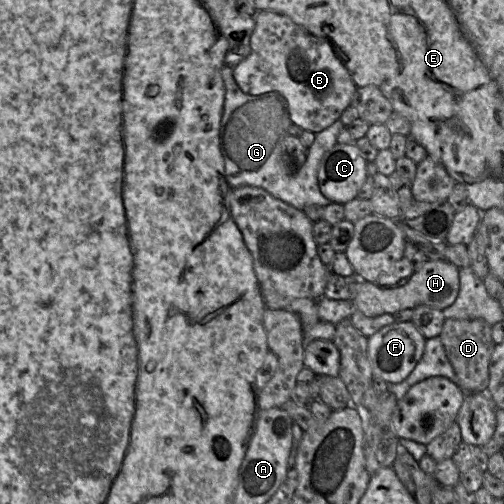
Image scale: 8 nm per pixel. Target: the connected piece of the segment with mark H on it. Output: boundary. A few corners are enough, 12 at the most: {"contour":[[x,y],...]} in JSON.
{"contour":[[427,260],[398,287],[358,279],[352,304],[368,317],[427,306],[459,293],[459,268]]}

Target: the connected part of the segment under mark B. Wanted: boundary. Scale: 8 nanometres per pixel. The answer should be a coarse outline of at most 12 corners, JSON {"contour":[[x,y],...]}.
{"contour":[[257,11],[233,69],[250,95],[280,93],[320,133],[357,86],[332,45]]}

